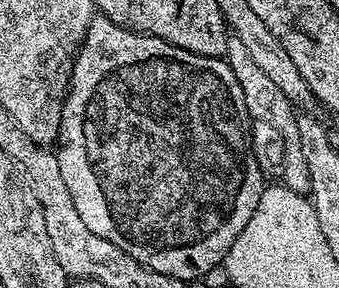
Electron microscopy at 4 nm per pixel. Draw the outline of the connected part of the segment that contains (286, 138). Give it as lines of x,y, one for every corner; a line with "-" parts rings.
235,38
230,39
225,48
225,56
243,90
243,98
250,117
256,123
258,120
259,123
274,128
278,138
281,139
281,161
277,164
277,172
281,175
278,176
280,183
296,192
308,193
309,171
305,161
305,151
299,138
298,113
295,111
294,104
289,101
287,94
283,94
283,90
279,90
279,86
275,86
275,82
271,82
271,78
267,78
267,74
263,74
263,69
251,59
251,54
247,54
243,42
239,42

